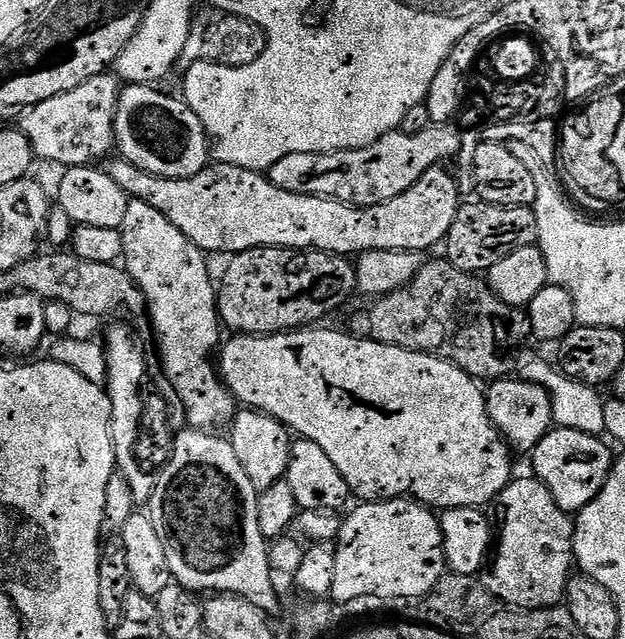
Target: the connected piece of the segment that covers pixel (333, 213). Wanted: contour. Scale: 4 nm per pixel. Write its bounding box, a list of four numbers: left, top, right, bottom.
[103,157,463,257]

